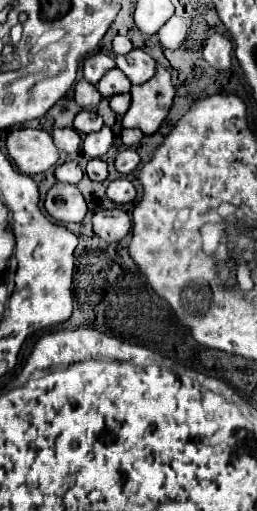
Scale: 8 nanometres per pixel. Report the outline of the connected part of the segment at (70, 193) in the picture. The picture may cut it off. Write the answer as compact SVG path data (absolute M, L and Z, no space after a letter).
M55 183L45 197L45 211L61 223L79 223L87 215L87 203L77 185Z

